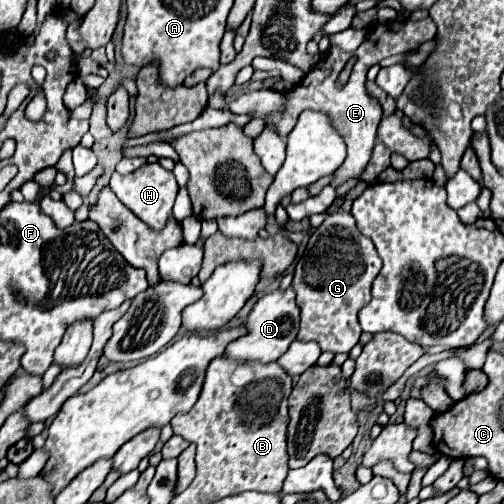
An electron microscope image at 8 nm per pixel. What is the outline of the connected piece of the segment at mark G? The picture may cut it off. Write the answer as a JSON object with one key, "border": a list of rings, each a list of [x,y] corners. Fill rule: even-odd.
{"border":[[[334,215],[312,233],[302,259],[296,263],[292,289],[300,307],[302,325],[298,339],[316,341],[322,351],[350,353],[360,339],[358,311],[372,299],[372,283],[382,267],[374,243],[356,227],[334,227]],[[366,263],[366,269],[364,269]]]}

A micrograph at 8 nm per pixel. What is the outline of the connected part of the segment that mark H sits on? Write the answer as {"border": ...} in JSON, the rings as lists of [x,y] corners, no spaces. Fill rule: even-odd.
{"border":[[[144,163],[142,167],[138,167],[136,171],[132,171],[128,175],[114,173],[110,179],[110,189],[116,193],[116,197],[128,209],[132,209],[134,215],[138,215],[138,219],[142,219],[154,231],[160,231],[166,227],[166,223],[172,215],[174,199],[178,195],[178,183],[176,183],[172,171],[166,171],[158,163]]]}

